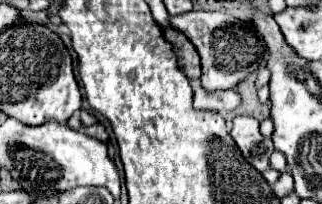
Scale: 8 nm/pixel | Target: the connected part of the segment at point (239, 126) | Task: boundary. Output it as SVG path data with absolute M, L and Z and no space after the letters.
M239 116L233 120L231 138L239 146L245 160L255 166L259 172L269 168L269 156L273 152L271 138L261 136L259 132L259 120L249 116Z

